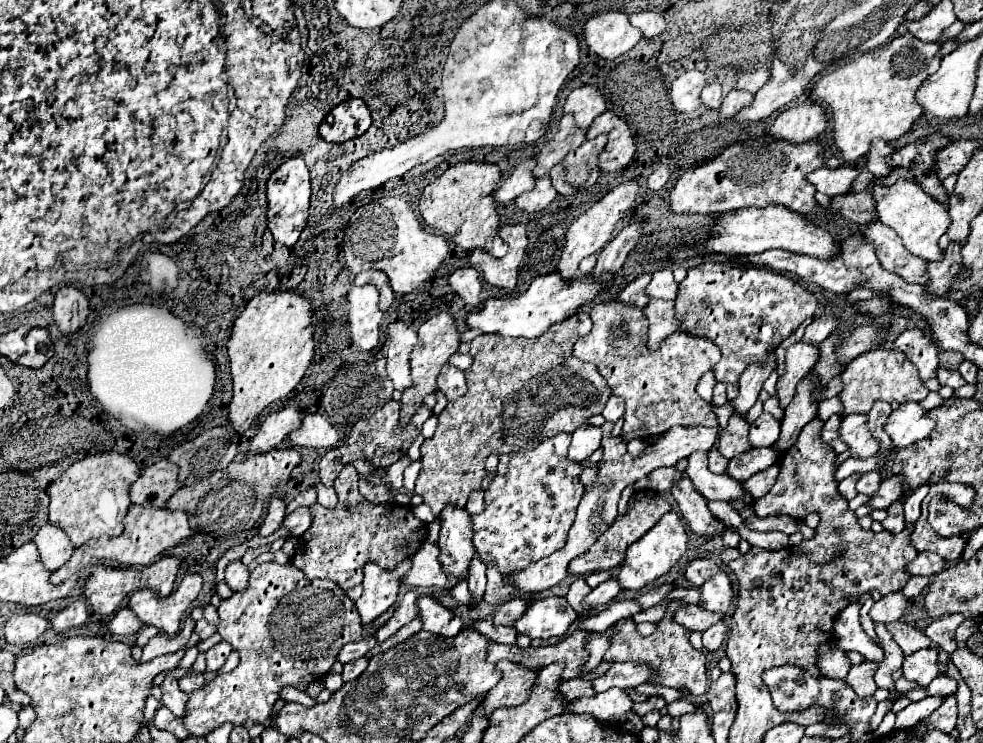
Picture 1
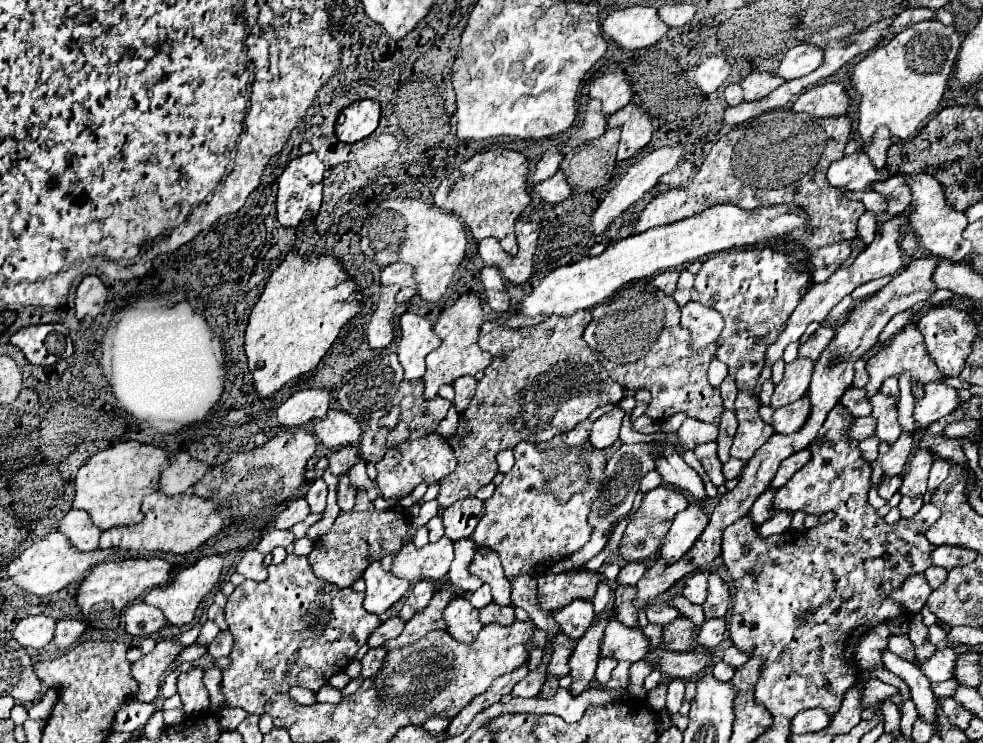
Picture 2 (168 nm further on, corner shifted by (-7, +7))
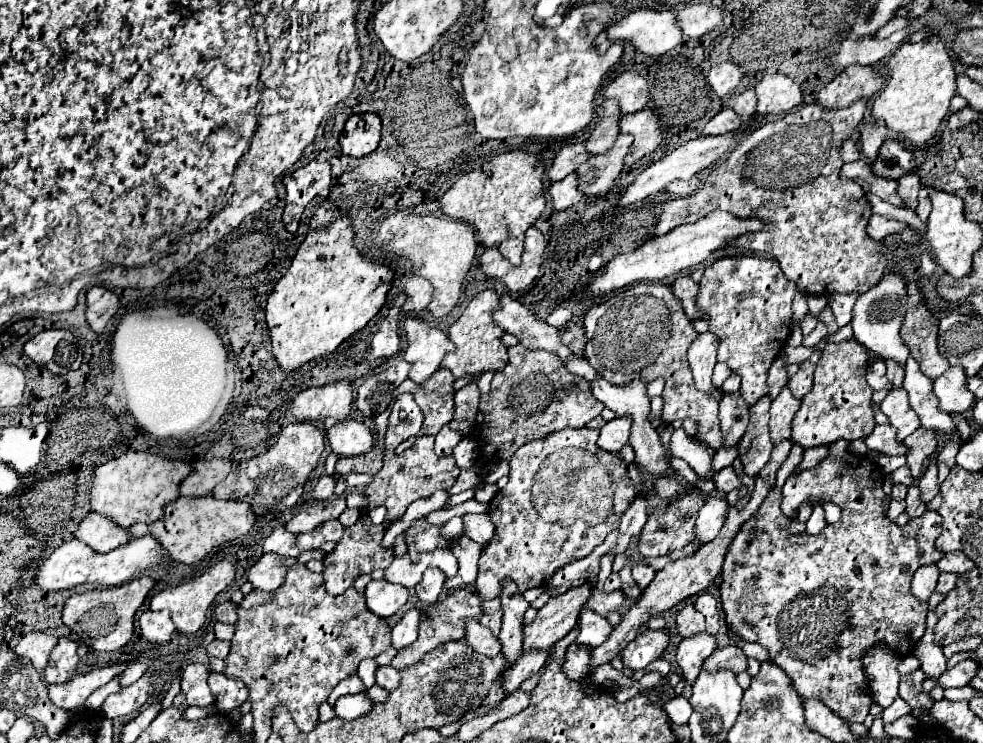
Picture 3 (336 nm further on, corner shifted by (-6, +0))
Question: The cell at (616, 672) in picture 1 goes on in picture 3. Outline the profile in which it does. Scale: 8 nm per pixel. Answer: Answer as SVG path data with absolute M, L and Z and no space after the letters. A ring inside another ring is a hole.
M725 646L721 650L715 650L711 658L707 658L707 664L703 664L705 670L717 670L717 668L729 668L735 674L747 670L747 656L737 646Z

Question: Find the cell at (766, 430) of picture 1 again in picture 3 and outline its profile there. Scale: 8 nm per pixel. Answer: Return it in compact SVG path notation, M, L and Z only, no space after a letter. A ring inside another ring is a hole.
M847 340L841 344L827 344L817 366L813 390L803 398L801 410L795 414L793 422L793 442L799 442L805 448L833 444L837 440L853 442L865 438L873 432L875 420L869 414L873 388L865 380L867 372L867 350L855 342Z

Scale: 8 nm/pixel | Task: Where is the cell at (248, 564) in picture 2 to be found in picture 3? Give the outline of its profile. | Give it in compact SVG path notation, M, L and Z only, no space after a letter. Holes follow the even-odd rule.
M263 554L249 570L249 582L259 590L277 590L287 576L287 566L279 554Z

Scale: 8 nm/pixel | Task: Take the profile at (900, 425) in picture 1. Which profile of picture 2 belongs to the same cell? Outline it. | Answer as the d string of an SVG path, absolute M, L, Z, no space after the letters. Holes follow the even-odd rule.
M942 381L924 385L924 395L914 405L914 421L920 429L928 429L938 419L950 415L958 405L956 389L944 385Z

